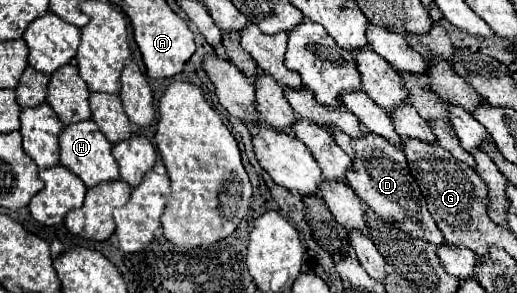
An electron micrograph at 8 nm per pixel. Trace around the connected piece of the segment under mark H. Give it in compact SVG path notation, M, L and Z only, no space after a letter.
M93 119L65 127L63 133L59 135L59 145L61 145L61 165L65 165L69 171L73 171L85 183L85 187L91 189L101 183L119 179L119 167L117 167L115 157L111 155L113 145L105 139L105 135L99 131L99 127L95 125Z

